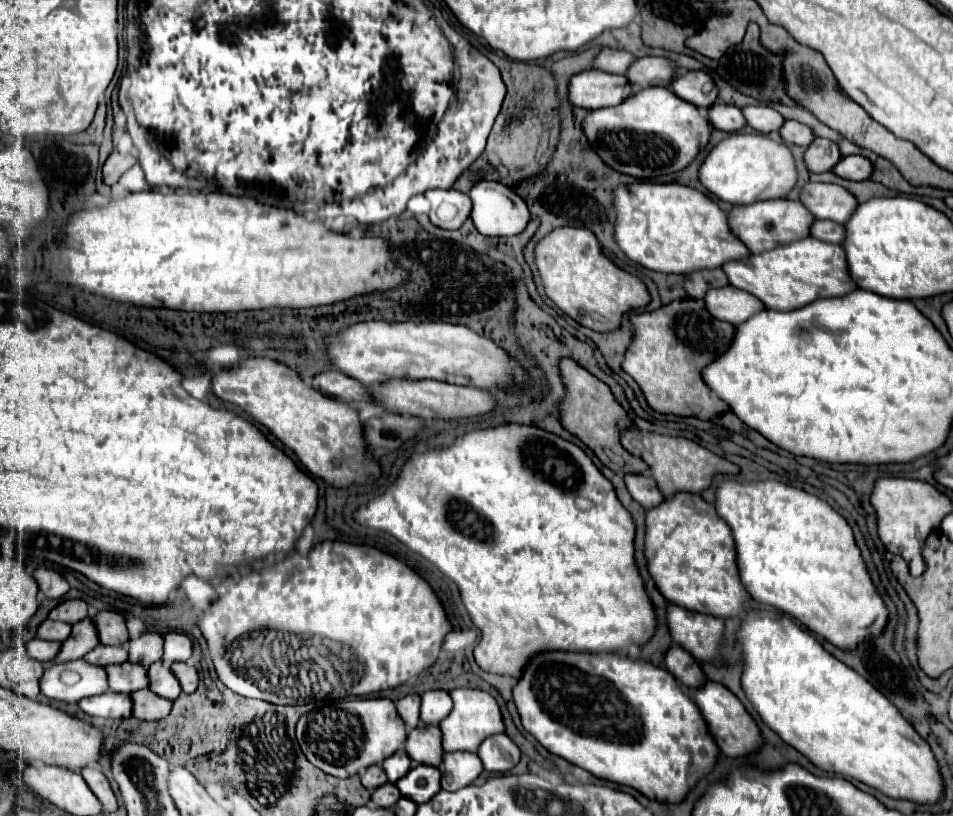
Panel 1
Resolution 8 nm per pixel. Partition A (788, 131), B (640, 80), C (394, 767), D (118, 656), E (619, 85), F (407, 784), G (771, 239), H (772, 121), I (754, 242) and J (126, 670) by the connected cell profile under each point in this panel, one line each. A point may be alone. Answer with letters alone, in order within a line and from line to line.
A
B
C
D
E
F
G I
H
J

